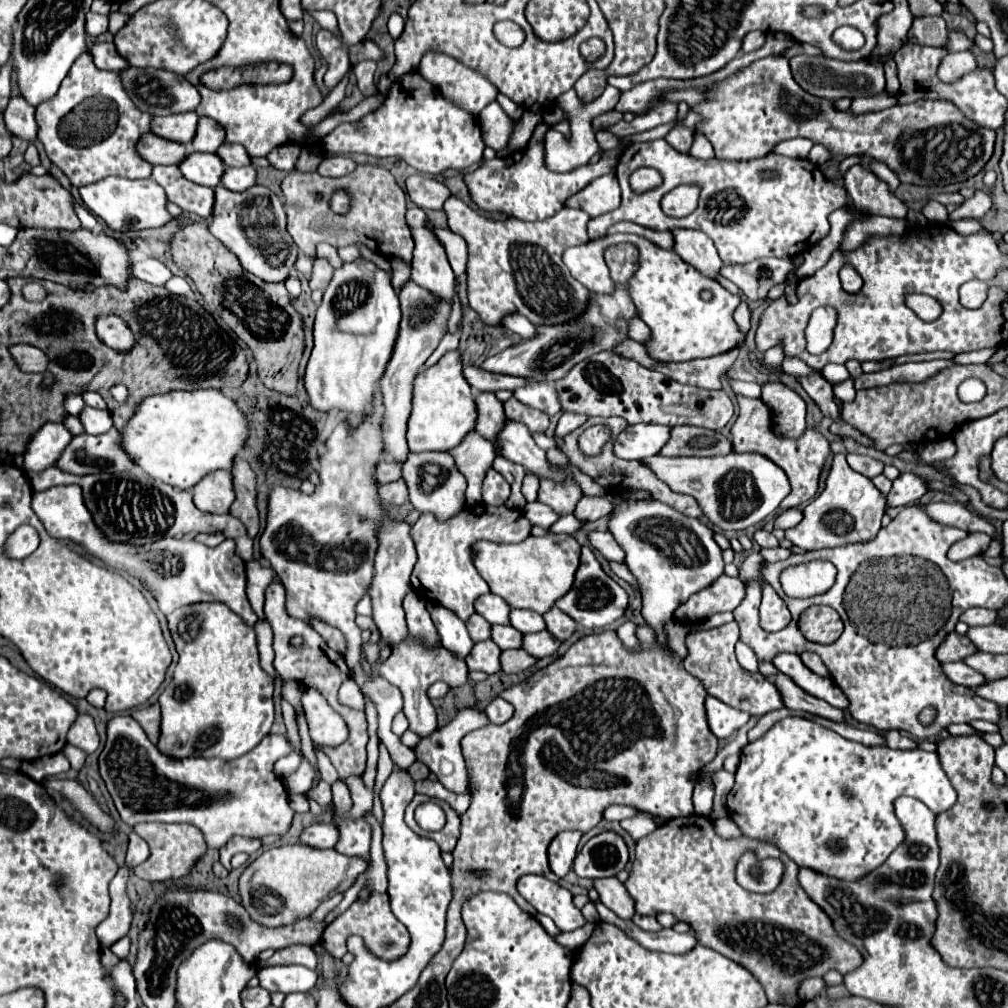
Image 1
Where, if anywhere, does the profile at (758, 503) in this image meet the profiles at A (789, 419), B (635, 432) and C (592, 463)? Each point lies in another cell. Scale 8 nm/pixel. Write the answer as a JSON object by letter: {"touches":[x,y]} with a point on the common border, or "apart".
{"A":"apart","B":{"touches":[648,456]},"C":{"touches":[672,489]}}

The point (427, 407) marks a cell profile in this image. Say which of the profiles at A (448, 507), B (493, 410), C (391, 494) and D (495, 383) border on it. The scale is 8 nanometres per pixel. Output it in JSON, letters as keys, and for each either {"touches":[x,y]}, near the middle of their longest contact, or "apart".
{"A":{"touches":[430,451]},"B":{"touches":[476,410]},"C":"apart","D":{"touches":[467,381]}}

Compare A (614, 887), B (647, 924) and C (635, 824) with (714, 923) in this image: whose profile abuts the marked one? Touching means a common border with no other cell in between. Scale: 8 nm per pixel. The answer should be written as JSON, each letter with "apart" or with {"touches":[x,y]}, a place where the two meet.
{"A":{"touches":[630,897]},"B":{"touches":[645,914]},"C":{"touches":[647,835]}}

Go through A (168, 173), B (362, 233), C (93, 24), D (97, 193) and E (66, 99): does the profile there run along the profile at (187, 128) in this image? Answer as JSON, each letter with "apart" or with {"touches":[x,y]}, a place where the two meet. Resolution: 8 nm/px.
{"A":"apart","B":"apart","C":"apart","D":"apart","E":{"touches":[149,123]}}

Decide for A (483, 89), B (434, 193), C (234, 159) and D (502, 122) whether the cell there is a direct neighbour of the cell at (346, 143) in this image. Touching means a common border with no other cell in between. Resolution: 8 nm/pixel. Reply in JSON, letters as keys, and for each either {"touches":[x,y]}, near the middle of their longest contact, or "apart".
{"A":{"touches":[445,95]},"B":{"touches":[426,174]},"C":"apart","D":{"touches":[481,131]}}

